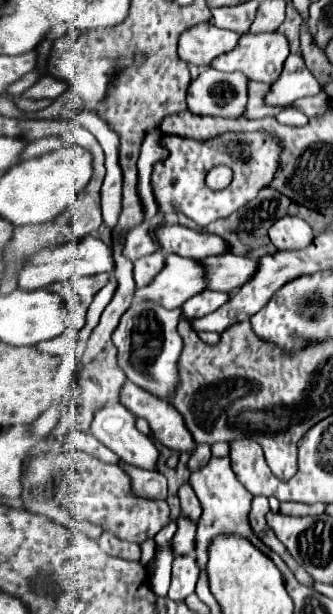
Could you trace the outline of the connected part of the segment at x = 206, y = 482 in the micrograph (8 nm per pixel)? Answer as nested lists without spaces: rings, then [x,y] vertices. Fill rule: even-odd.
[[[210,458],[210,462],[204,468],[192,472],[190,486],[194,488],[196,496],[200,498],[200,504],[202,504],[202,510],[204,510],[200,520],[198,520],[198,534],[196,534],[196,558],[198,558],[200,566],[204,566],[208,542],[216,534],[226,534],[226,532],[242,534],[242,536],[254,534],[254,530],[248,524],[252,494],[248,494],[248,490],[238,482],[236,474],[230,468],[228,458]]]

